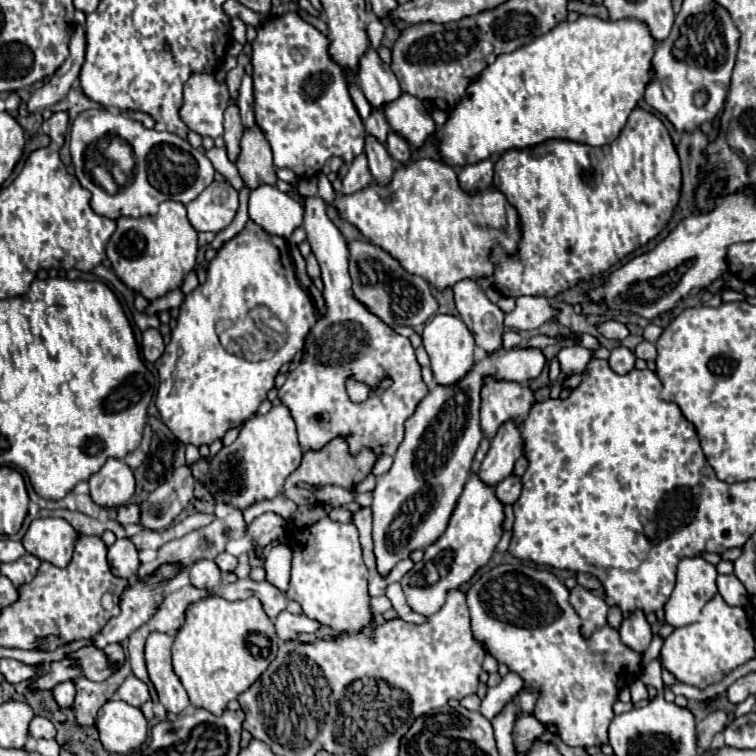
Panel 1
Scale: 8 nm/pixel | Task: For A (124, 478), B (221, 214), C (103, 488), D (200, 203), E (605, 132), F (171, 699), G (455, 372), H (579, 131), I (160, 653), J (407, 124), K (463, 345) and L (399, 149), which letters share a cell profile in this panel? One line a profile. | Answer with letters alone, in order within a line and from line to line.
A C
B D
E H
F I
G K
J
L

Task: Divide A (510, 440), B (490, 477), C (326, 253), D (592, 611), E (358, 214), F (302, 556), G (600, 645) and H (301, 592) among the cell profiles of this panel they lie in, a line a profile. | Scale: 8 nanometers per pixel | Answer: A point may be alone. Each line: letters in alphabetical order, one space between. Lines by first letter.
A B
C
D
E
F H
G

